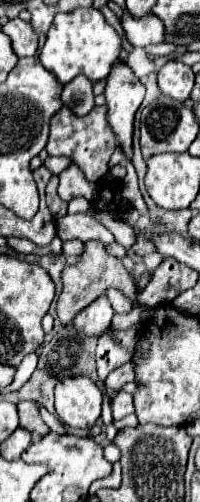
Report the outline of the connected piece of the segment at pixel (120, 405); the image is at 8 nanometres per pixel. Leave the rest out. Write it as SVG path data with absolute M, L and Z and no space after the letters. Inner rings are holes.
M118 393L116 399L112 401L112 417L114 419L124 419L130 413L134 413L132 395L130 393Z

